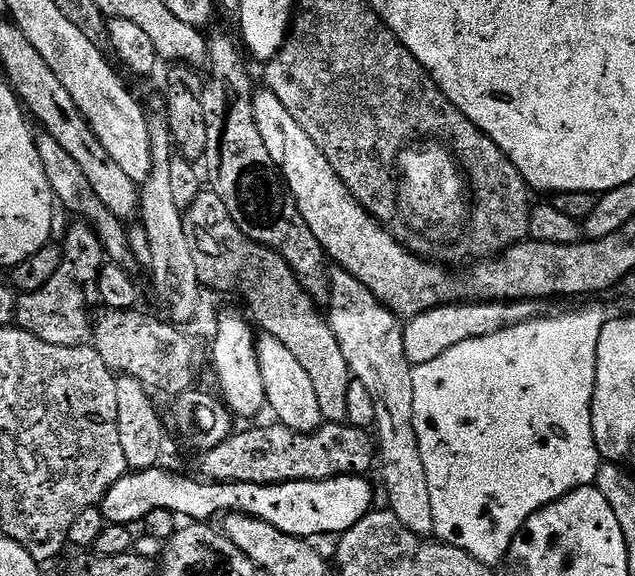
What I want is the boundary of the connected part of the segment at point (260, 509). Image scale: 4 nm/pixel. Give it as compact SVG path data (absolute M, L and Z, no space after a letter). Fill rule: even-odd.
M155 467L153 469L142 470L142 471L130 471L124 475L122 479L114 483L111 487L110 491L106 493L103 497L102 501L100 502L98 508L102 513L104 520L107 524L111 525L127 525L133 526L143 522L144 518L147 517L150 511L156 510L167 510L172 512L175 516L184 518L188 521L193 521L196 523L204 523L210 520L213 520L212 517L214 515L218 515L218 517L227 515L229 513L242 513L247 515L247 517L253 517L257 521L262 521L266 523L270 523L271 526L275 527L276 530L282 531L284 534L288 534L291 537L302 537L305 539L317 539L316 537L320 535L330 535L332 533L336 533L335 535L343 535L347 533L349 530L354 528L358 522L361 521L367 514L369 514L372 510L374 505L372 505L374 501L374 493L372 491L371 485L366 481L368 480L365 476L359 475L342 475L336 476L334 478L326 479L324 481L289 481L287 483L282 484L274 484L274 485L258 485L254 482L230 482L230 483L219 483L219 482L211 482L211 481L203 481L197 479L198 481L190 478L184 477L178 473L174 473L172 471L166 471L162 469L163 467Z

